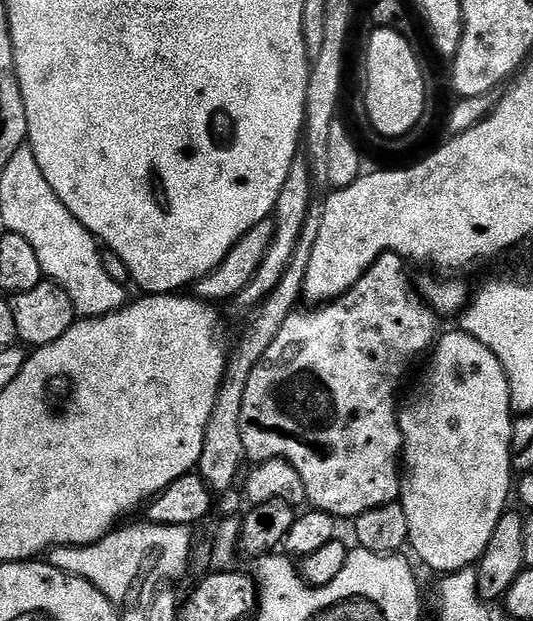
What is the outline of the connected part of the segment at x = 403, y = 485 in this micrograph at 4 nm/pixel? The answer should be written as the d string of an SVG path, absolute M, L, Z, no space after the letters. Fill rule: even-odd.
M461 329L440 334L433 350L430 352L431 364L427 367L427 376L423 379L423 387L415 391L415 396L399 408L399 428L403 438L403 454L401 456L402 471L400 478L399 502L405 509L406 521L409 524L410 537L408 544L414 549L416 555L438 573L450 573L461 568L472 566L483 555L485 546L492 537L494 526L508 508L509 493L513 491L513 472L511 470L511 424L513 422L513 408L511 406L511 390L505 369L501 369L501 361L493 357L481 341L472 335L467 335Z

